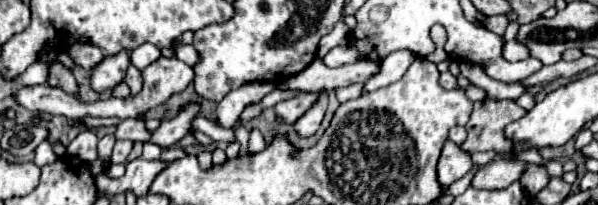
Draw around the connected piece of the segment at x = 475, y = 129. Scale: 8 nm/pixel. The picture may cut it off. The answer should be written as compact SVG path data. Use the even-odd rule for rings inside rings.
M482 100L474 104L472 116L466 124L468 138L460 146L464 152L510 152L516 148L516 142L504 136L506 124L522 118L526 114L524 108L520 108L514 100Z

